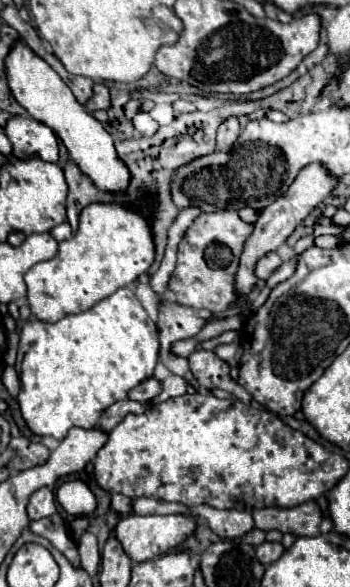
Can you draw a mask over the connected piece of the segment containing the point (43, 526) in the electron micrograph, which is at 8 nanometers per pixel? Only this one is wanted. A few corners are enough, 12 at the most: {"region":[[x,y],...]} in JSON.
{"region":[[63,519],[31,521],[29,529],[51,541],[73,567],[79,567],[77,545]]}

